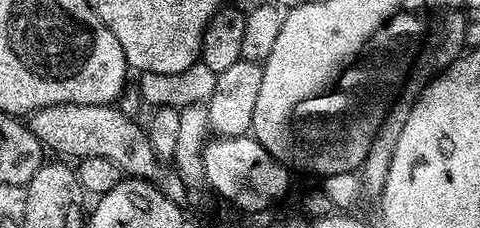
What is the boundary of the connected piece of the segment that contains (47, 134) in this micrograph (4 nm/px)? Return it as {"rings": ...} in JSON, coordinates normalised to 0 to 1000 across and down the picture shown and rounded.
{"rings":[[[135,456],[133,465],[100,465],[83,487],[65,496],[58,518],[60,553],[73,583],[88,596],[98,627],[104,627],[119,680],[133,675],[140,693],[154,697],[169,680],[215,680],[229,689],[238,706],[248,754],[267,763],[298,768],[313,798],[325,798],[325,816],[333,816],[333,833],[342,833],[350,851],[350,868],[358,868],[358,886],[367,886],[373,921],[400,921],[404,904],[421,895],[429,912],[450,912],[458,930],[475,930],[488,921],[492,886],[483,886],[483,868],[475,868],[448,816],[446,789],[438,759],[425,750],[417,768],[413,798],[383,798],[375,781],[375,732],[360,697],[338,697],[325,675],[308,614],[306,575],[279,535],[277,513],[263,504],[244,469],[202,474],[196,456]]]}

